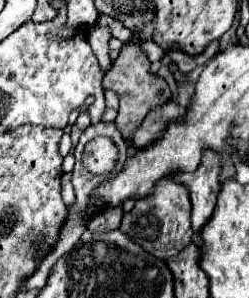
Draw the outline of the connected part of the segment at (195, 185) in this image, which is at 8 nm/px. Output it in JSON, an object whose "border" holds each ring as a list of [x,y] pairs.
{"border":[[[212,150],[202,152],[200,168],[194,172],[174,172],[170,174],[170,180],[186,186],[190,190],[190,202],[192,202],[192,228],[198,234],[200,228],[206,224],[206,220],[212,216],[212,210],[216,206],[216,196],[220,192],[220,160],[218,154],[214,156]]]}

